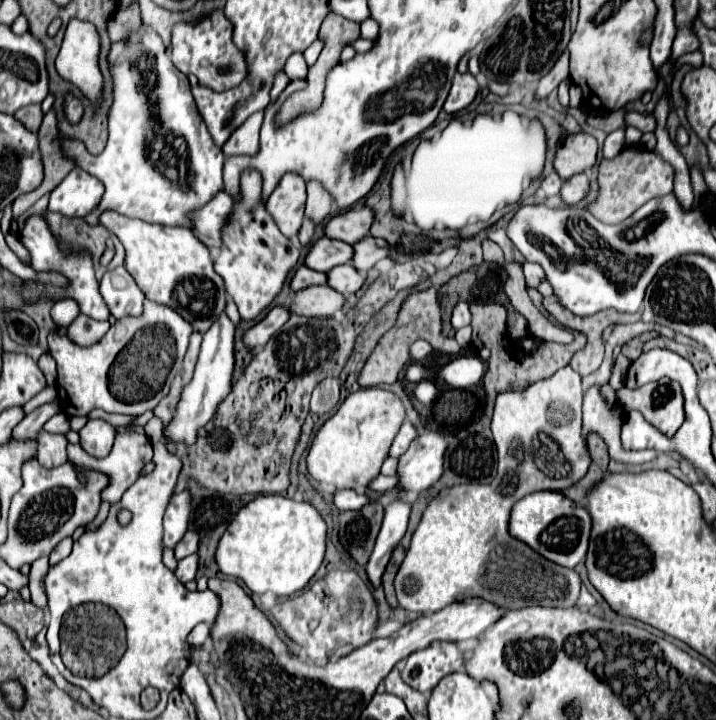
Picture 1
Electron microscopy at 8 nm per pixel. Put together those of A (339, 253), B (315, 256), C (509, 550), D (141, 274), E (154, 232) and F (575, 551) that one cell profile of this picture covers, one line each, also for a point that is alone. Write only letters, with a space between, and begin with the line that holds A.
A B
C
D E
F

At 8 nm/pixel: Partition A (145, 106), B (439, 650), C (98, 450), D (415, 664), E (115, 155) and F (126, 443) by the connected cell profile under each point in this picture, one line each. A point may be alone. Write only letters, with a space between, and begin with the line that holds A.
A E
B D
C
F

